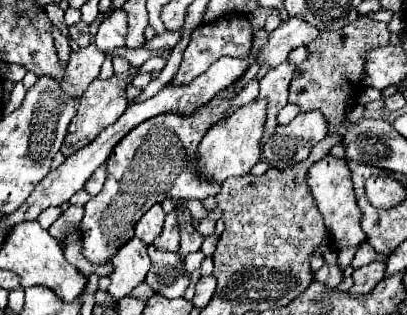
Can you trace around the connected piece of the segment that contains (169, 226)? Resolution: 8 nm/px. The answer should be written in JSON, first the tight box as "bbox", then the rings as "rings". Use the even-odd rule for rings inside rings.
{"bbox":[153,210,179,252],"rings":[[[175,210],[171,214],[167,214],[163,232],[161,232],[161,236],[157,240],[153,240],[153,246],[157,250],[179,252],[179,226],[177,226],[177,212]]]}

